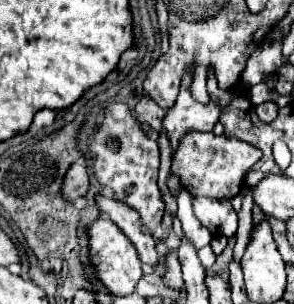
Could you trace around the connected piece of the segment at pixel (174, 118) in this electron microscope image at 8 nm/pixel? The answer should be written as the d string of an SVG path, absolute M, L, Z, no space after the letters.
M191 71L183 79L183 87L175 105L167 109L163 117L163 127L173 143L173 149L177 147L181 135L187 133L189 129L211 131L213 125L219 121L219 107L215 103L209 105L197 103L189 93L189 83L191 83Z

